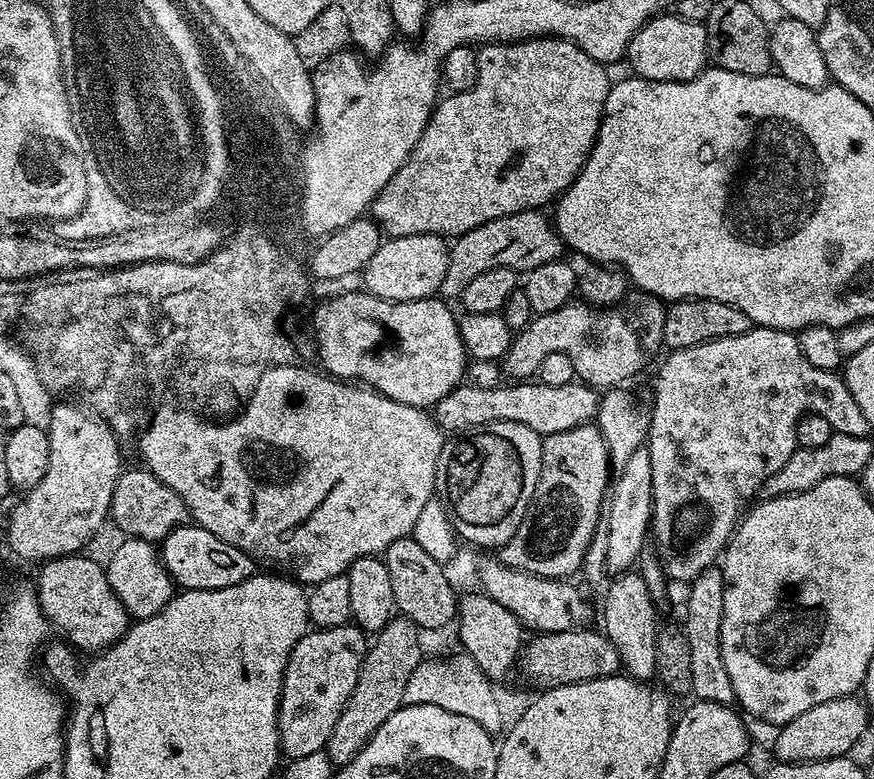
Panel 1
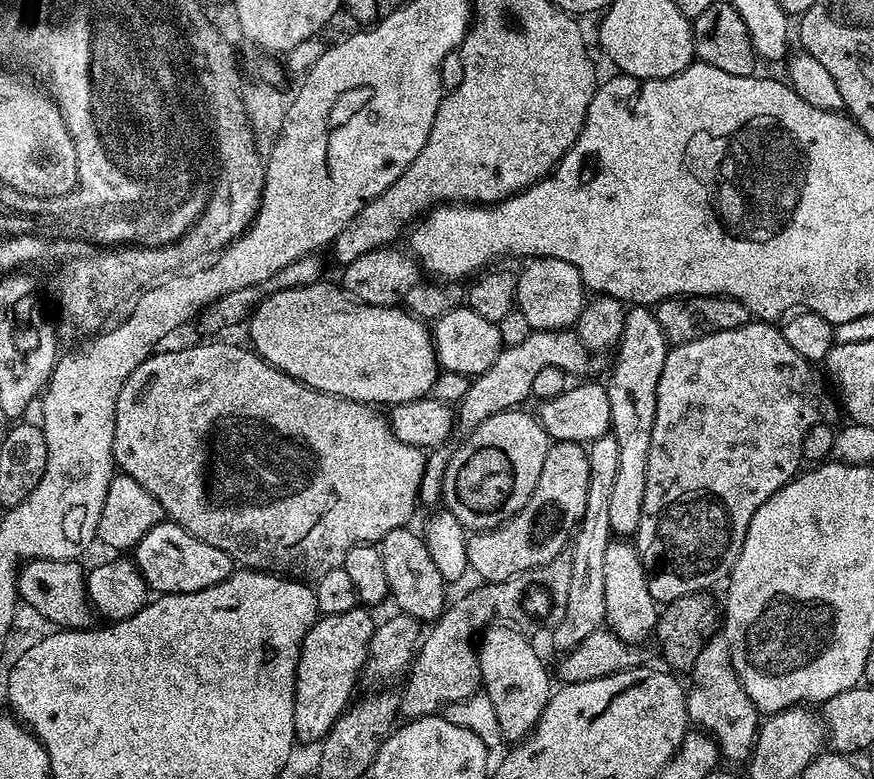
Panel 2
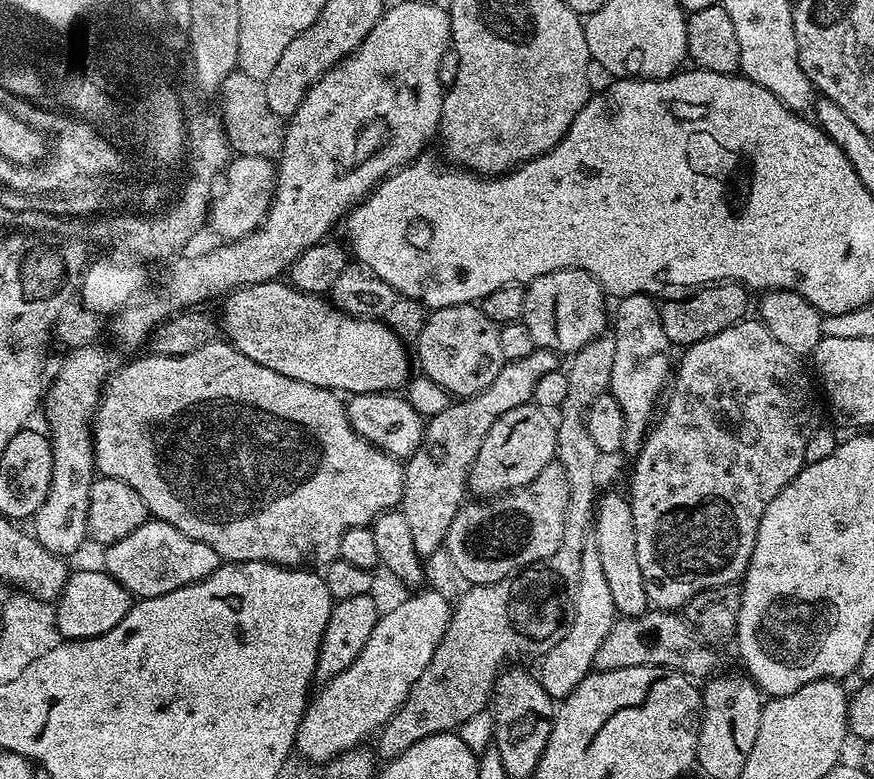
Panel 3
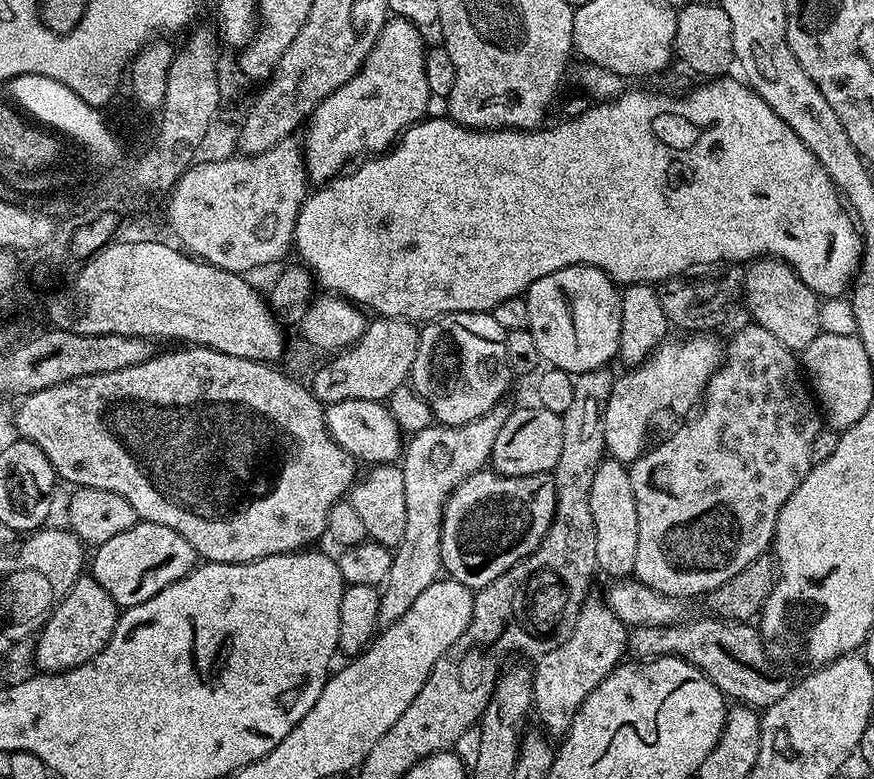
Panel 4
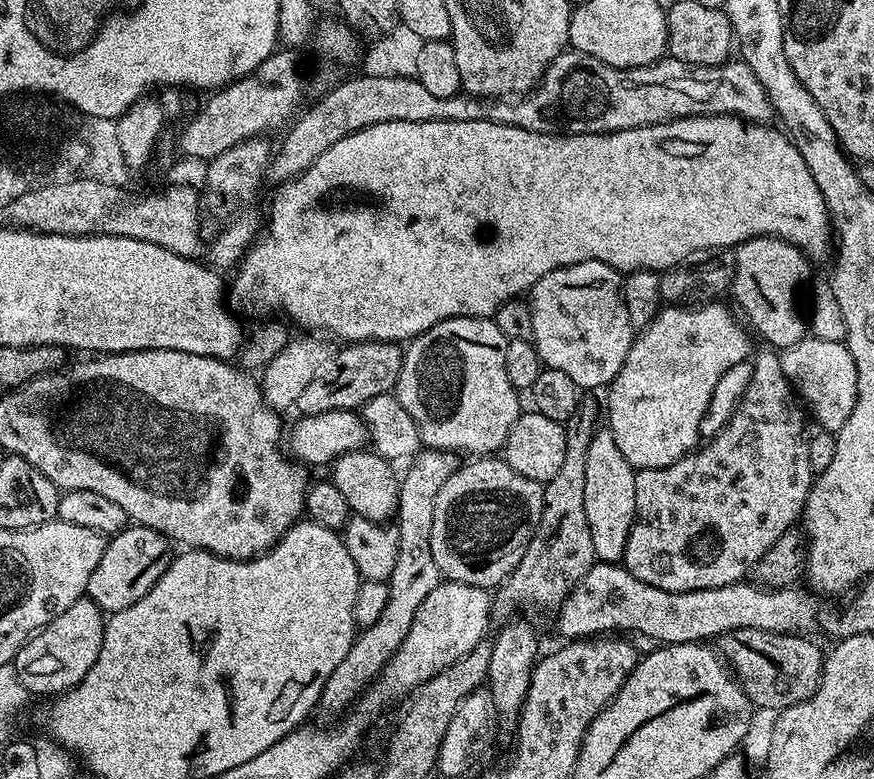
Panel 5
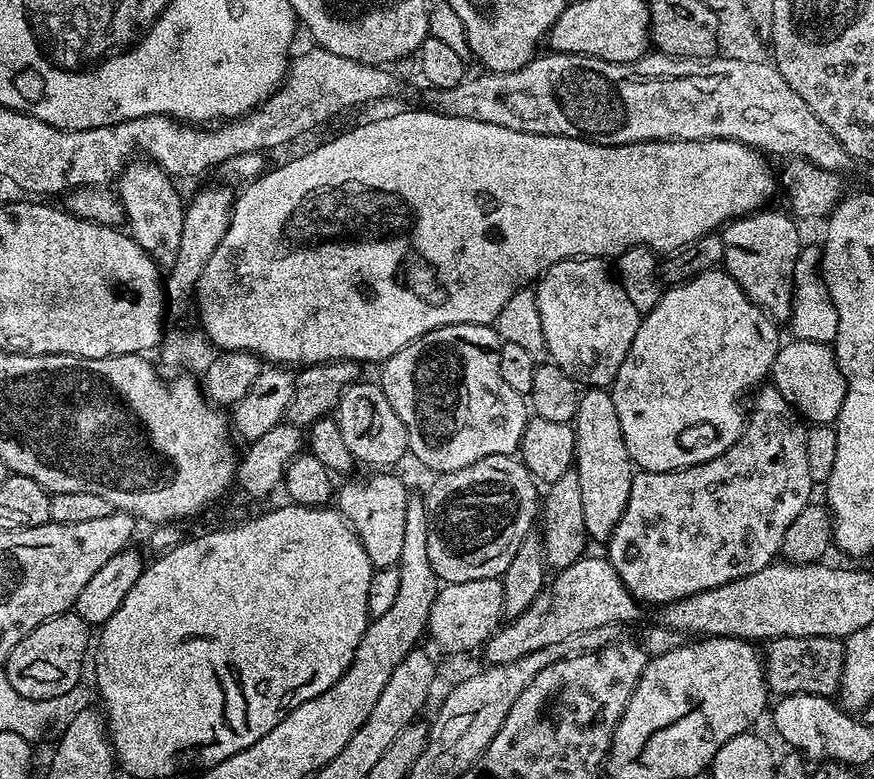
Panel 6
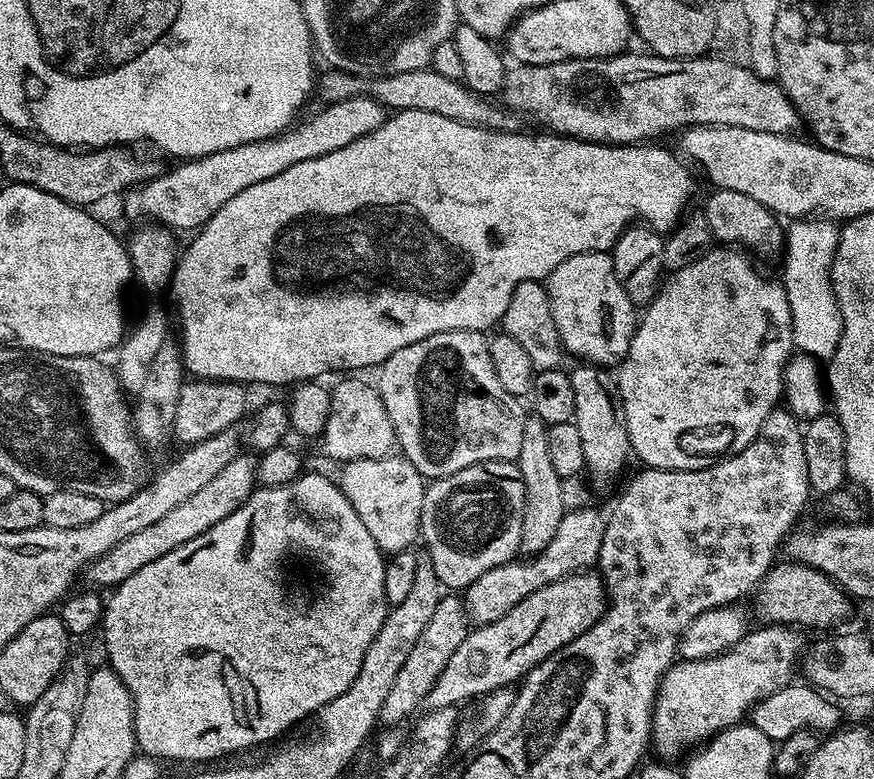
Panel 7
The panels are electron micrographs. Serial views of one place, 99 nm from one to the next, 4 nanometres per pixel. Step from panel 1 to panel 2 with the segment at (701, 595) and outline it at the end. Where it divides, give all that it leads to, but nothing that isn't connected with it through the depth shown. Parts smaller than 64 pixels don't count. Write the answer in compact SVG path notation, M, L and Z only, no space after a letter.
M713 634L702 646L702 654L694 662L690 679L696 685L687 689L688 718L697 729L703 730L716 741L721 757L743 761L752 751L756 733L762 723L761 713L757 712L750 694L742 690L742 682L734 670L730 658L728 639L723 634Z

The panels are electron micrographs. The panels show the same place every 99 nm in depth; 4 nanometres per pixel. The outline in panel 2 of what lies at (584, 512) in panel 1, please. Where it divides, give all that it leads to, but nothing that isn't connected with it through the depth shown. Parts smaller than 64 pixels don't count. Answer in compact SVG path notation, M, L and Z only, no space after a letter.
M561 440L549 443L538 486L534 486L534 494L528 499L526 506L522 506L517 516L512 516L499 528L467 537L469 569L476 571L481 576L481 581L497 584L509 580L519 572L548 564L561 556L569 547L570 534L580 527L583 512L586 510L589 486L588 448L582 444Z

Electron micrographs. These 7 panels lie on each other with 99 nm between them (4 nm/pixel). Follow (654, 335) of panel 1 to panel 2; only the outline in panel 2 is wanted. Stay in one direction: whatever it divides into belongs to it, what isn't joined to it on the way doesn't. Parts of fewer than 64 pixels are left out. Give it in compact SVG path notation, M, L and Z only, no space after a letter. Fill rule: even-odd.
M532 331L526 342L509 348L501 347L498 358L481 376L475 377L469 383L466 394L458 405L458 424L464 430L477 428L486 418L499 412L516 410L521 407L524 399L532 396L534 378L545 366L558 366L563 372L576 378L584 378L588 372L590 353L580 341L575 331L537 332ZM576 375L576 376L575 376Z

